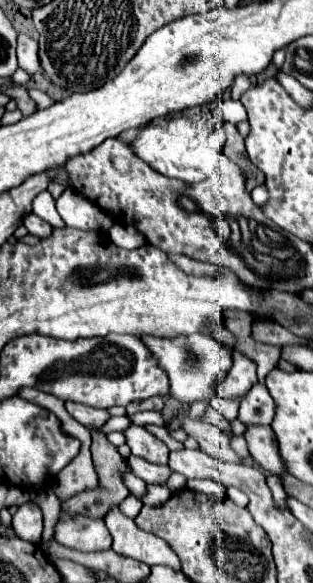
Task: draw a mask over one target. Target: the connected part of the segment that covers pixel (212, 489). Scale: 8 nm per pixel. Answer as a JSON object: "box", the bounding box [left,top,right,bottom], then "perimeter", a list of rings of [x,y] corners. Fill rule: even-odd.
{"box":[186,479,226,497],"perimeter":[[[190,479],[186,483],[188,489],[192,491],[198,491],[198,493],[206,493],[206,495],[218,495],[218,497],[226,497],[226,489],[216,483],[216,481],[210,481],[210,479]]]}

